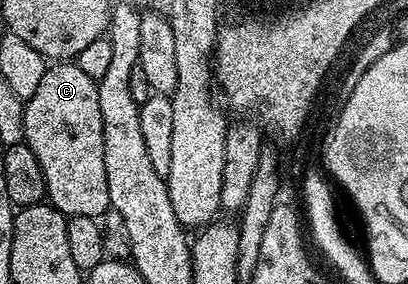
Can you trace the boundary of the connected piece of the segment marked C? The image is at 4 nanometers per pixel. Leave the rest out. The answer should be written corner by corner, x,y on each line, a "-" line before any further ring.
58,61
47,66
36,93
33,93
30,99
25,100
24,103
24,141
32,149
32,153
36,153
36,161
40,161
40,169
44,173
44,181
46,182
46,199
50,206
55,207
61,215
98,219
102,217
105,211
109,212
111,210
110,194
108,193
108,173
104,169
104,121
100,117
98,84
92,77
88,77
88,73
84,73
84,69
78,67
77,62

